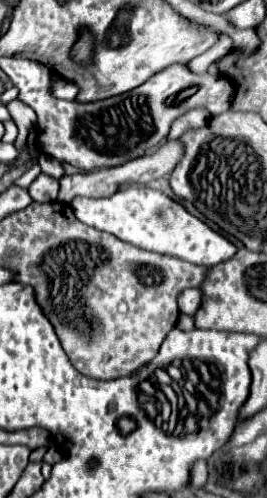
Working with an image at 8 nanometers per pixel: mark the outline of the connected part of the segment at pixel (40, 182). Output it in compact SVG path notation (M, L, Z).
M43 172L29 186L29 196L37 202L53 202L53 200L57 200L57 192L59 192L59 180L55 180Z

